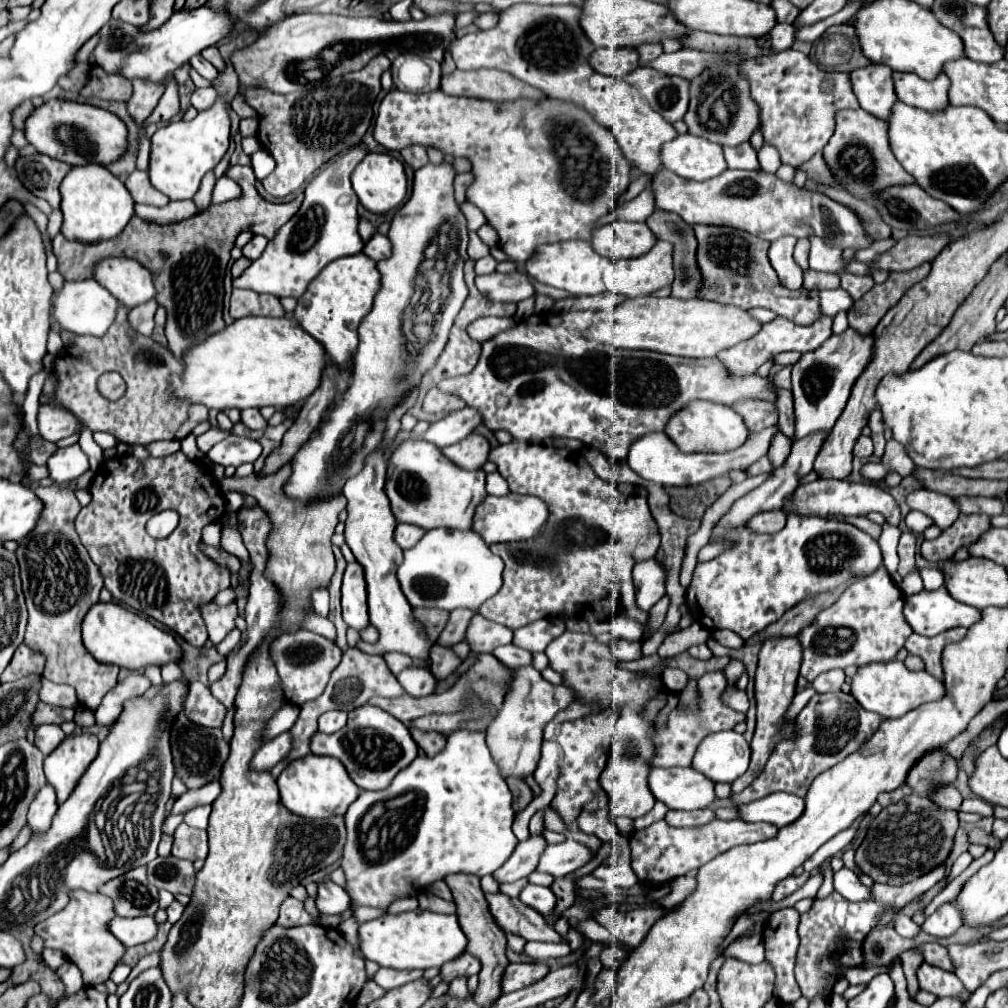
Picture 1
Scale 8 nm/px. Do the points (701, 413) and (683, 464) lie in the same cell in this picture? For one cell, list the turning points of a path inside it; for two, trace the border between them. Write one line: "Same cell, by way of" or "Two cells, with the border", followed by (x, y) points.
Two cells, with the border (664, 432), (677, 444), (681, 451), (688, 454), (728, 453), (743, 445), (750, 437), (750, 434)

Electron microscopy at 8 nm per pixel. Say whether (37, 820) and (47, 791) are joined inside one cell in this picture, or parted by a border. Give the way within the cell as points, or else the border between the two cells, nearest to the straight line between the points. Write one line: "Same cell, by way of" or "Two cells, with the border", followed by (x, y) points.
Same cell, by way of (45, 814)

